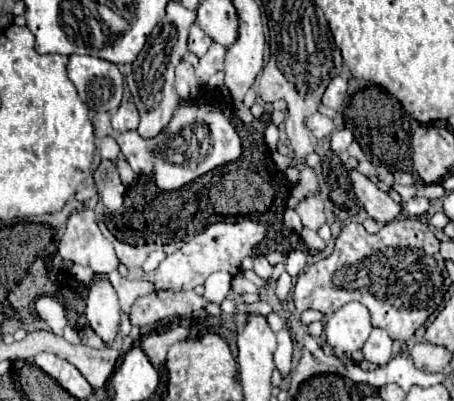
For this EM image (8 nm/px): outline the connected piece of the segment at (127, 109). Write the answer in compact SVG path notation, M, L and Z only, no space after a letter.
M125 102L119 106L117 114L111 118L113 128L117 132L127 132L127 130L135 130L139 126L139 114L133 102Z

